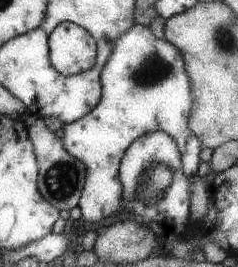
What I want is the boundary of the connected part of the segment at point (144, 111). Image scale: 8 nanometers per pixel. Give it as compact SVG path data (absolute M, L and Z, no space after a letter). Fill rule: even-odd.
M134 24L114 42L114 49L100 72L102 84L99 104L80 119L69 124L63 124L64 138L61 140L65 148L76 159L79 159L87 169L85 184L79 207L84 221L100 221L121 211L124 205L123 185L119 178L119 165L127 147L139 135L160 130L171 135L181 153L183 172L187 176L196 176L201 164L201 141L188 129L189 115L193 106L191 85L186 73L185 61L181 51L166 38L158 39L149 26Z

